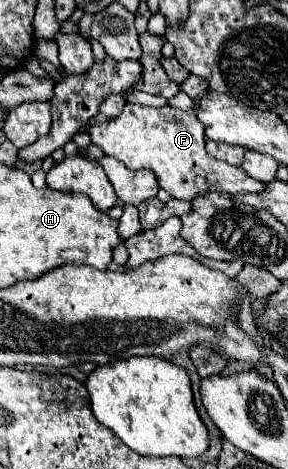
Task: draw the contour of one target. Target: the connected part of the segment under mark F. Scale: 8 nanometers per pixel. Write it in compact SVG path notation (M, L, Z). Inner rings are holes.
M127 103L121 117L93 125L89 129L93 145L101 147L105 155L119 159L129 169L149 169L157 175L159 187L181 201L193 201L209 191L217 193L265 193L265 183L251 179L239 167L217 161L205 151L205 127L193 115L173 107L141 107Z

